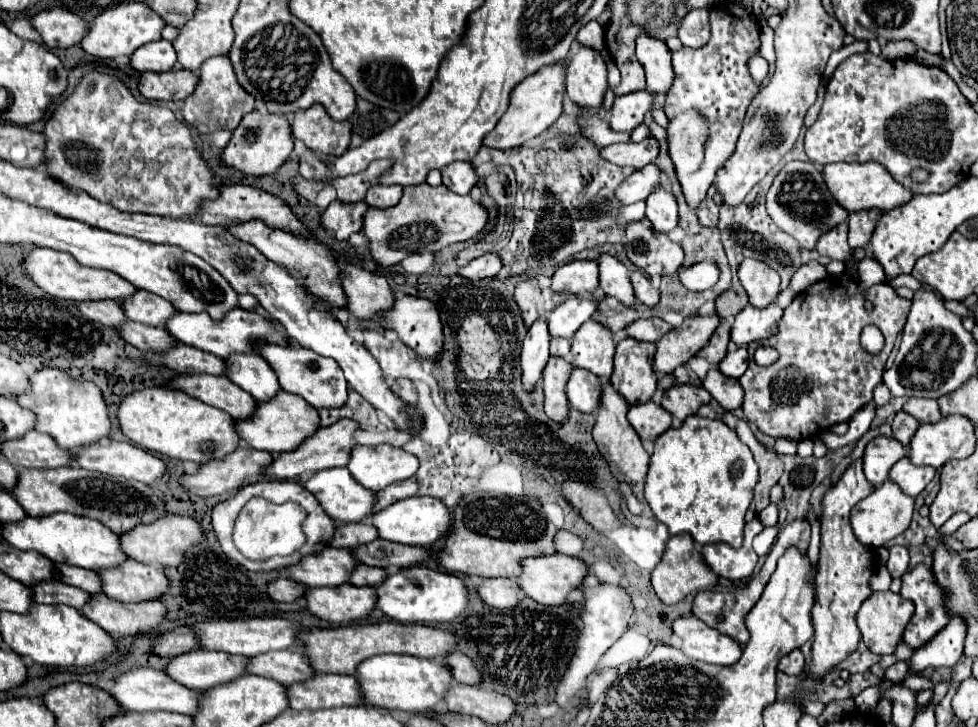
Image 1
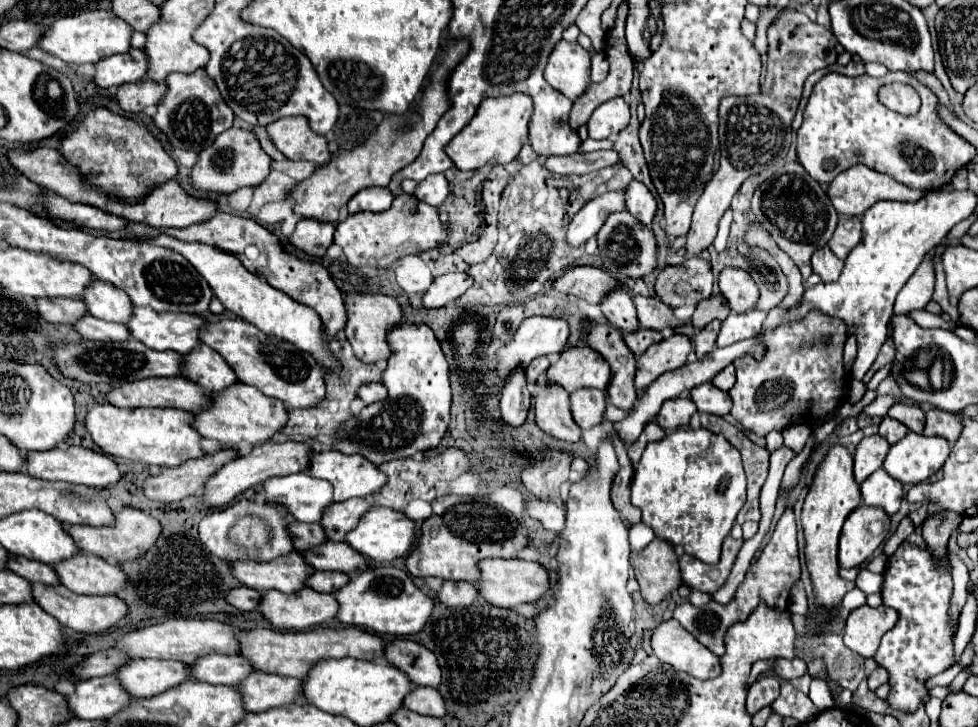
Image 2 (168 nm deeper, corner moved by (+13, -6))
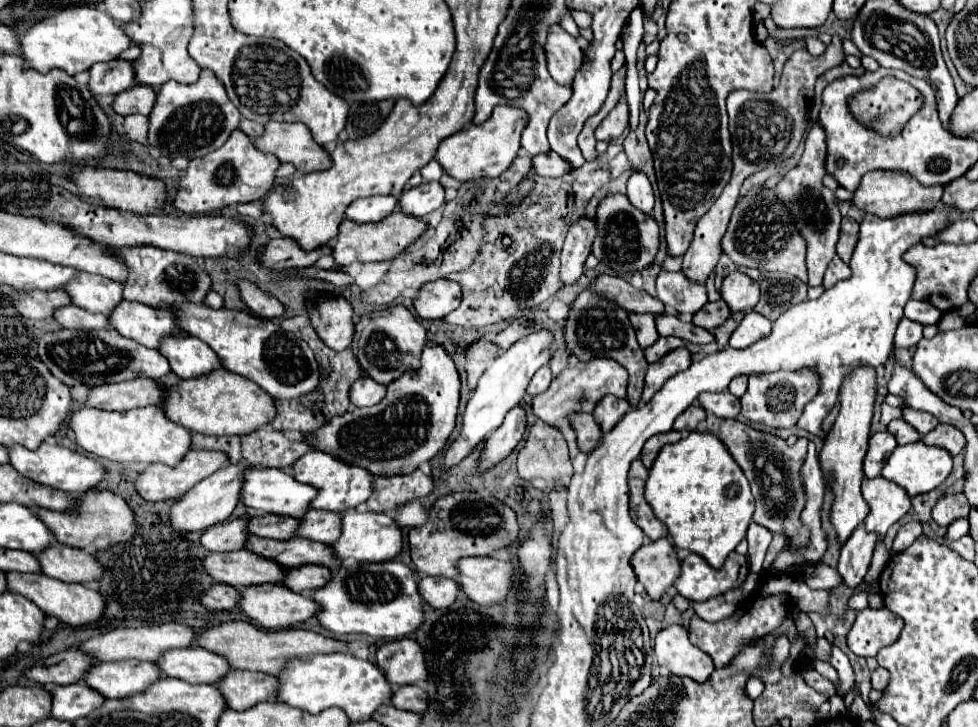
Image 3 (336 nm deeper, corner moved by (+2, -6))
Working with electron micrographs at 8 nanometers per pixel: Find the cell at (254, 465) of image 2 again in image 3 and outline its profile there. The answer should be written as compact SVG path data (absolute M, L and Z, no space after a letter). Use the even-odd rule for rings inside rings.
M230 464L228 468L222 468L214 472L210 478L198 482L192 486L180 500L176 500L170 508L170 526L176 532L202 532L214 524L220 524L228 520L232 510L238 504L240 490L242 490L242 474L248 466L242 464Z

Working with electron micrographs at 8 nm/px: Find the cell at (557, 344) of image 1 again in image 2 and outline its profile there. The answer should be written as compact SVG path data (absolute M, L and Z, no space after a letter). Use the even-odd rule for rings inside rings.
M539 356L539 358L535 358L535 360L527 366L527 380L529 380L529 382L535 382L535 380L537 380L549 366L551 366L551 362L549 362L547 356Z

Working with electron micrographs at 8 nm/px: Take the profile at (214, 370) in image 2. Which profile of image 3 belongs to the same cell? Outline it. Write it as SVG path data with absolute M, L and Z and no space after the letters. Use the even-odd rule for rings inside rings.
M174 334L160 340L158 352L168 358L170 370L178 378L198 378L220 366L216 354L212 354L210 346L200 342L200 338L190 334Z

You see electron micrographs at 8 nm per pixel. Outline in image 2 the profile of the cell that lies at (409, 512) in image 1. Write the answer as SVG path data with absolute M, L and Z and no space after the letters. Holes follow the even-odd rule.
M373 506L361 518L357 528L345 536L347 544L351 544L363 556L367 556L375 562L391 562L391 560L403 556L405 552L411 550L415 540L417 540L417 524L411 518L407 518L403 512L397 512L397 510L385 508L385 506Z

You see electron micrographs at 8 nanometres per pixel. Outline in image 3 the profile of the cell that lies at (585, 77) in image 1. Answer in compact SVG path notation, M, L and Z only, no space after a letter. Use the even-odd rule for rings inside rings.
M552 24L548 28L548 40L544 44L550 76L558 84L572 84L586 48L588 40L574 38L560 24Z

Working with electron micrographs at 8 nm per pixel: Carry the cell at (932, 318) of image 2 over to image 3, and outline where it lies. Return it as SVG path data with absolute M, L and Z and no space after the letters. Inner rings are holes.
M902 318L896 330L896 346L906 346L906 348L914 348L916 342L922 340L922 324L912 322L908 318Z

